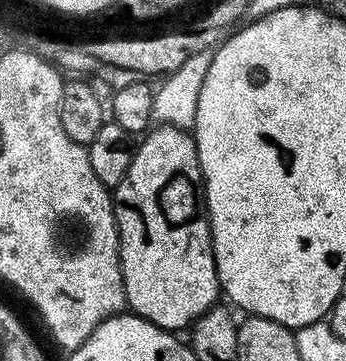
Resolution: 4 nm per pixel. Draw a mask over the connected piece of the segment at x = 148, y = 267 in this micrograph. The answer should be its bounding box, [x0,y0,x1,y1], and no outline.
[114,124,222,334]

